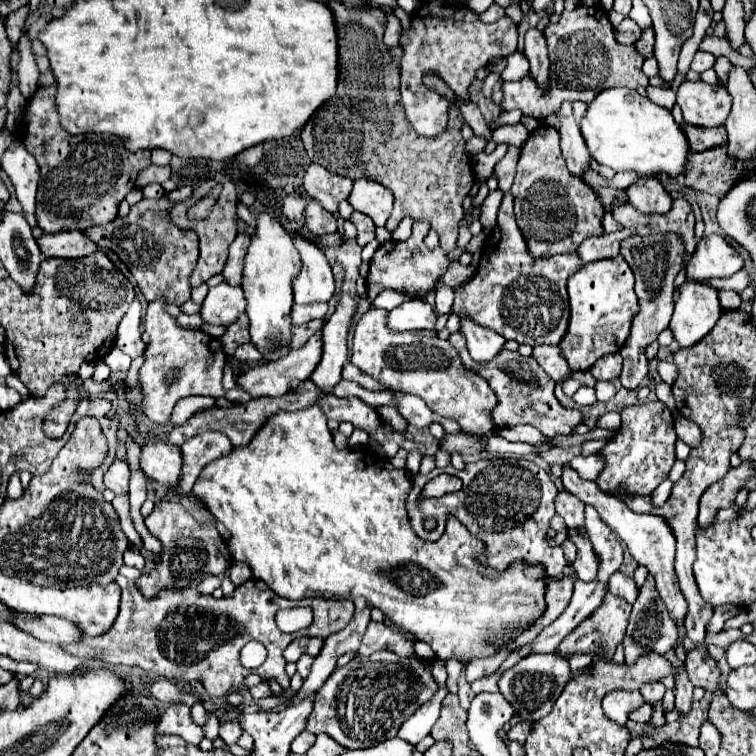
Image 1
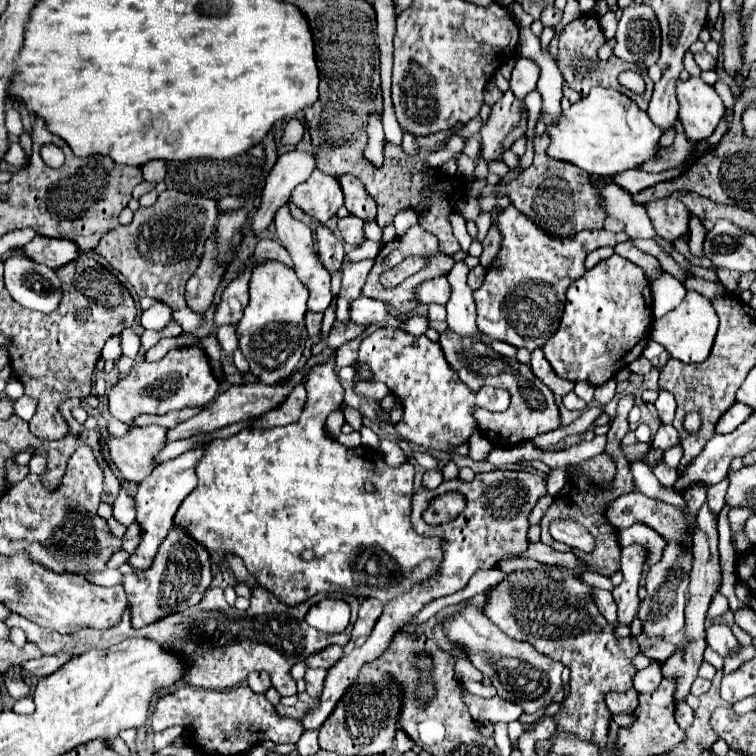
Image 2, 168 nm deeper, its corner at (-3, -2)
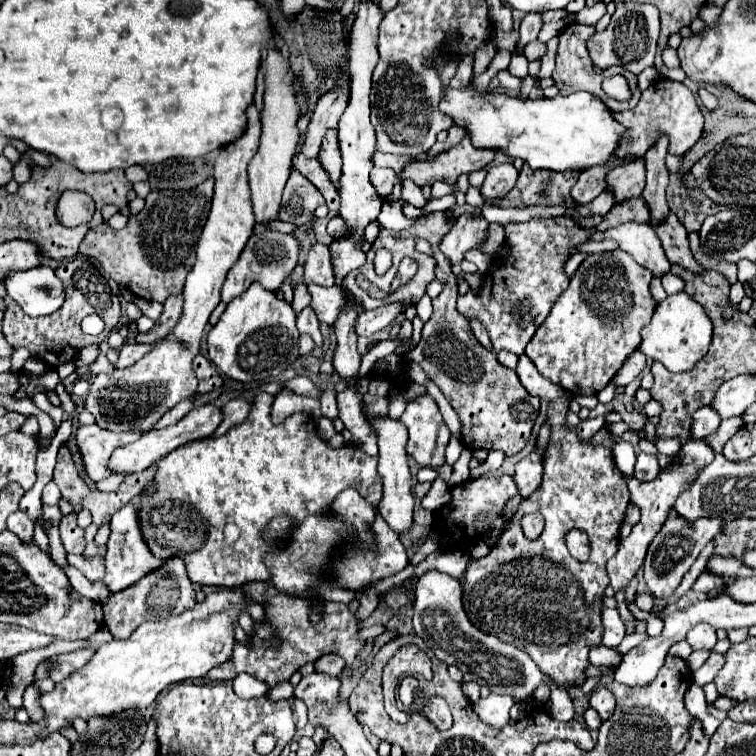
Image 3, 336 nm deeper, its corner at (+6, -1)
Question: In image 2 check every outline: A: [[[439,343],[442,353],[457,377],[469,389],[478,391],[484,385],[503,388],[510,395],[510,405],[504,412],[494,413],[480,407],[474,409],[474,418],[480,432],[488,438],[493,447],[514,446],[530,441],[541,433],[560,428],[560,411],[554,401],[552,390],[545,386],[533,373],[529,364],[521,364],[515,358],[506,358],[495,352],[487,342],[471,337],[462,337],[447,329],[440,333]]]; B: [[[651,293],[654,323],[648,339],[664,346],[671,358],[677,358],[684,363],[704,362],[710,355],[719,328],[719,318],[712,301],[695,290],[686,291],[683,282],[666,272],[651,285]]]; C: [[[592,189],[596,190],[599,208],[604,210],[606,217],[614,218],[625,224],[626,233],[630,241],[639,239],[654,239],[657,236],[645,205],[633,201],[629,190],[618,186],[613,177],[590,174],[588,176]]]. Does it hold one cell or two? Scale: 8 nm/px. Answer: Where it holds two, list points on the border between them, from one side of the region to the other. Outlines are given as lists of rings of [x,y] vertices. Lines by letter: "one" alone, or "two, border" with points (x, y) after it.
A: one
B: two, border (687, 291), (678, 305), (654, 319)
C: one

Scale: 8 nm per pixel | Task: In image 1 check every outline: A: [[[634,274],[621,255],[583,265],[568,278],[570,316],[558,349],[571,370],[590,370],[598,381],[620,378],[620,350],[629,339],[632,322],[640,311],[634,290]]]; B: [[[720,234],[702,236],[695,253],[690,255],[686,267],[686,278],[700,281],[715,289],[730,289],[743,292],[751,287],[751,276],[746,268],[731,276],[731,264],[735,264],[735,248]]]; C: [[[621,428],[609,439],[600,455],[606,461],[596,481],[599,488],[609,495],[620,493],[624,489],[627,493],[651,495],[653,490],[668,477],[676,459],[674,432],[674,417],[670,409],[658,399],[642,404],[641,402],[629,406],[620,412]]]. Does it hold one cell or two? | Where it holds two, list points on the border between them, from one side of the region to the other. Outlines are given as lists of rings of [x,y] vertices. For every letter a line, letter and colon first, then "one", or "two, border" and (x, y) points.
A: two, border (619, 352), (614, 351), (603, 355), (590, 369)
B: two, border (730, 276), (723, 278), (714, 277), (701, 281)
C: one

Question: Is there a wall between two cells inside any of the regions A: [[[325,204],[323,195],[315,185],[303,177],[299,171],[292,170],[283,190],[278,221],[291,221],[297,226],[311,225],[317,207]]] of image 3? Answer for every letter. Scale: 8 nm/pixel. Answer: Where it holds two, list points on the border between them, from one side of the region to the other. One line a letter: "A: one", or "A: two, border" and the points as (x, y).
A: one

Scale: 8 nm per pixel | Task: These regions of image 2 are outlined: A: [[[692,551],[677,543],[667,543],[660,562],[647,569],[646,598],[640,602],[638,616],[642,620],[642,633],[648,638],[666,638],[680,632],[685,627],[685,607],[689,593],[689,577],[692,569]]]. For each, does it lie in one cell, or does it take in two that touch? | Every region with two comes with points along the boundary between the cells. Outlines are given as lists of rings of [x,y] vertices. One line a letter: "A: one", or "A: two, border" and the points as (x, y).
A: one

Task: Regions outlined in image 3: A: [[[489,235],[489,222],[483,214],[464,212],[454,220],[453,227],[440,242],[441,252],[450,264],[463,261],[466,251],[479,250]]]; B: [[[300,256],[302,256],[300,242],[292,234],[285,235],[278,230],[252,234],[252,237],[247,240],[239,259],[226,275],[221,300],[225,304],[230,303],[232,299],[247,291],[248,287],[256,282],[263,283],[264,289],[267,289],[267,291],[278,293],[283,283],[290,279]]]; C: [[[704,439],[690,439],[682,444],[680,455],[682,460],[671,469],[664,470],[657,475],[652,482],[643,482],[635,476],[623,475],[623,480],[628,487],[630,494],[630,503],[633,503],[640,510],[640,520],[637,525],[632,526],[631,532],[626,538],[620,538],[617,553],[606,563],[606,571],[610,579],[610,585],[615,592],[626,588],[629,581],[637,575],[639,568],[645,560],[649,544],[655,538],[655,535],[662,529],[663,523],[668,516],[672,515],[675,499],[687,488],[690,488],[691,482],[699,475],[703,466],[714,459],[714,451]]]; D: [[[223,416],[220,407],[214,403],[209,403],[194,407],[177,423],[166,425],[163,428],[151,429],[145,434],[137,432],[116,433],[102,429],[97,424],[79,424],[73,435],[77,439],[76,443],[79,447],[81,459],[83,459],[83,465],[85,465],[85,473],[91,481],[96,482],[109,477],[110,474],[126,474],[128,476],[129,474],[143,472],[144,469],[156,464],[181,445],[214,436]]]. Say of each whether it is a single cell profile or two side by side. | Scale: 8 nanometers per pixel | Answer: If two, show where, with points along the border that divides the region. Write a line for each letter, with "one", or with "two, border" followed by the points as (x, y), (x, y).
A: one
B: one
C: one
D: two, border (141, 436), (126, 444), (117, 446), (112, 451), (107, 461), (107, 468), (110, 473)

